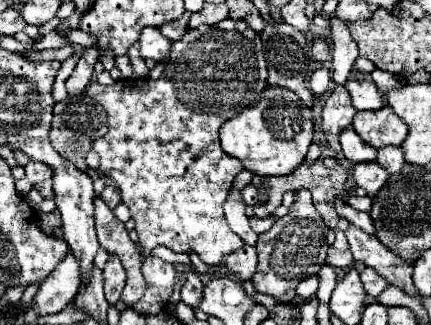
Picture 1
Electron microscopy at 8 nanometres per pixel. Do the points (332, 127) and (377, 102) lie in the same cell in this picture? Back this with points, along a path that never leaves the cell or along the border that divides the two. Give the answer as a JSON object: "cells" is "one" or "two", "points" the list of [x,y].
{"cells":"two","points":[[344,85],[347,88],[348,94],[350,95],[351,103],[357,111]]}

